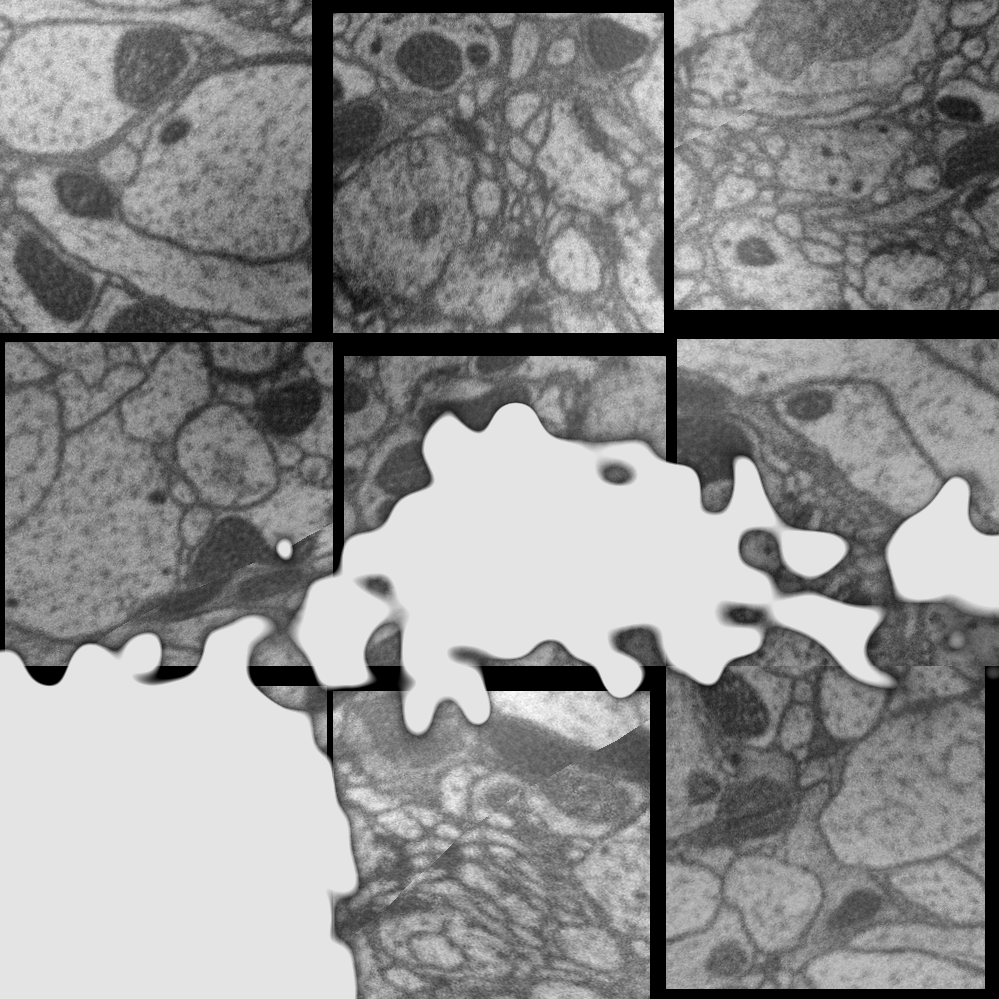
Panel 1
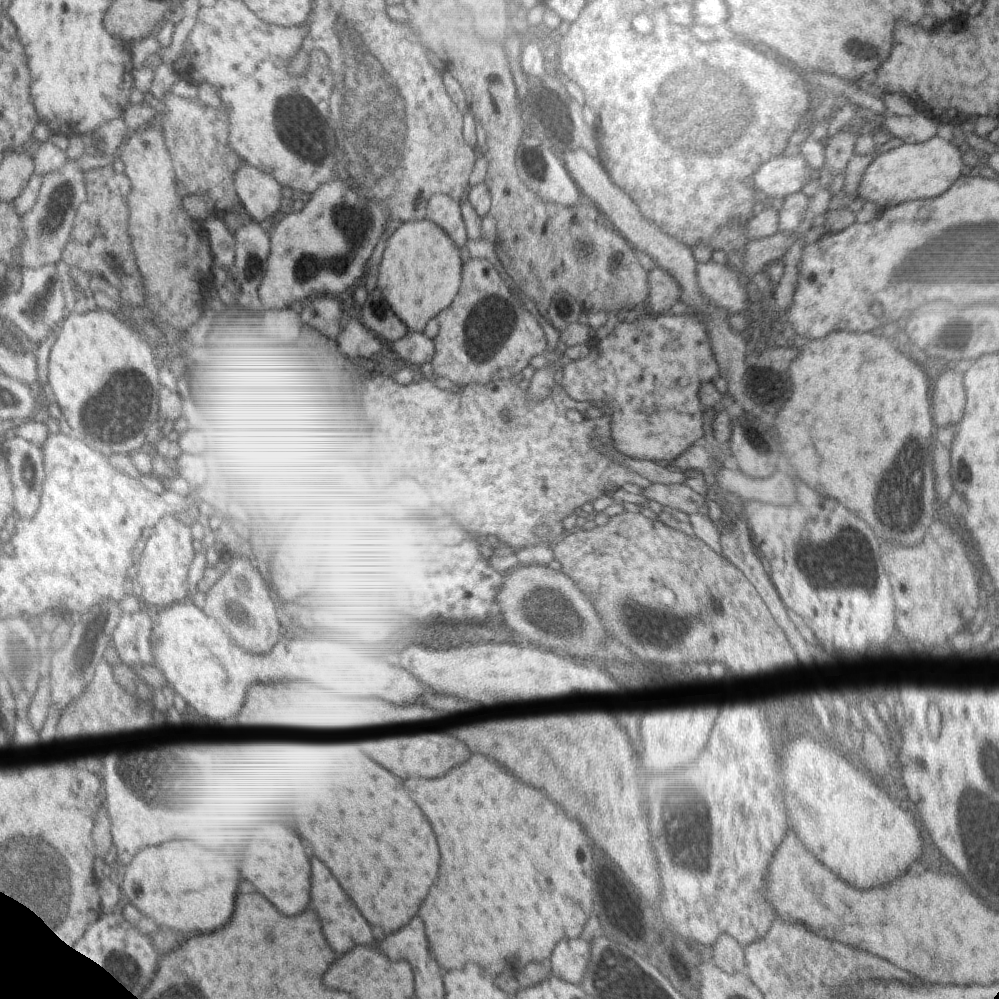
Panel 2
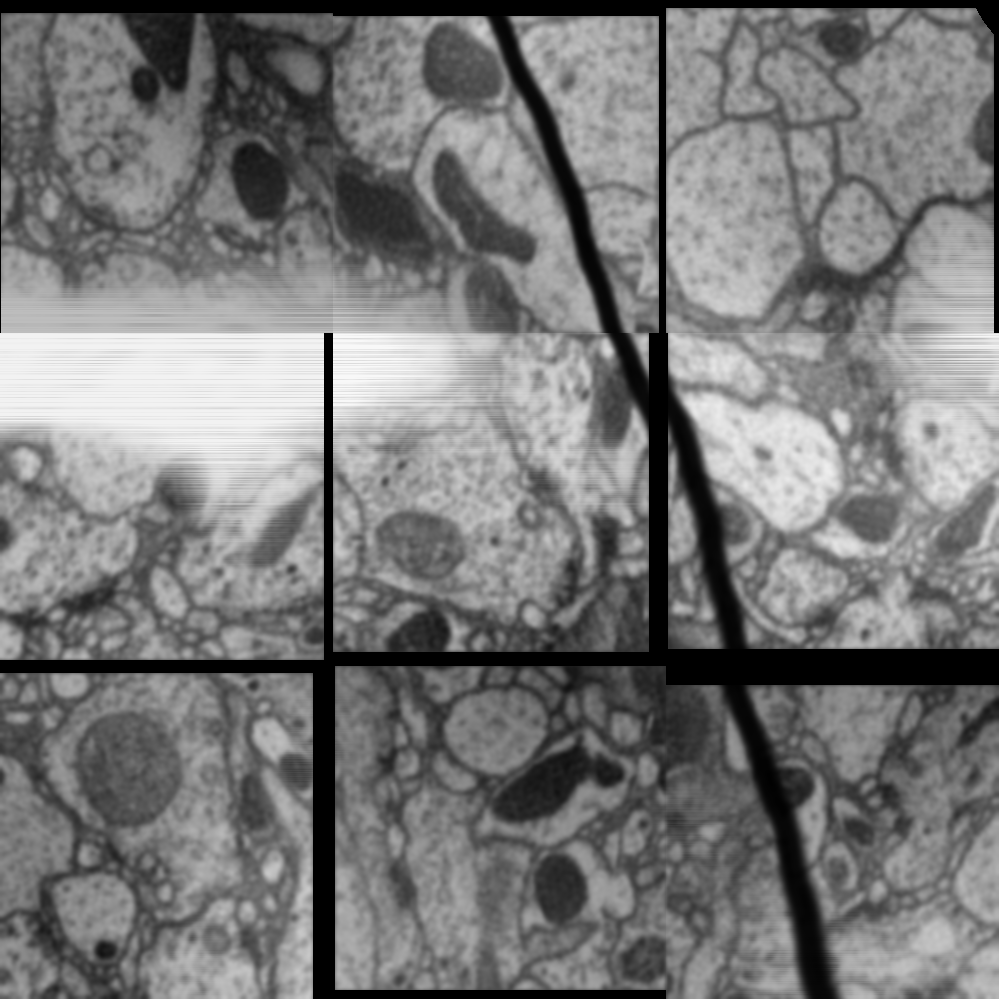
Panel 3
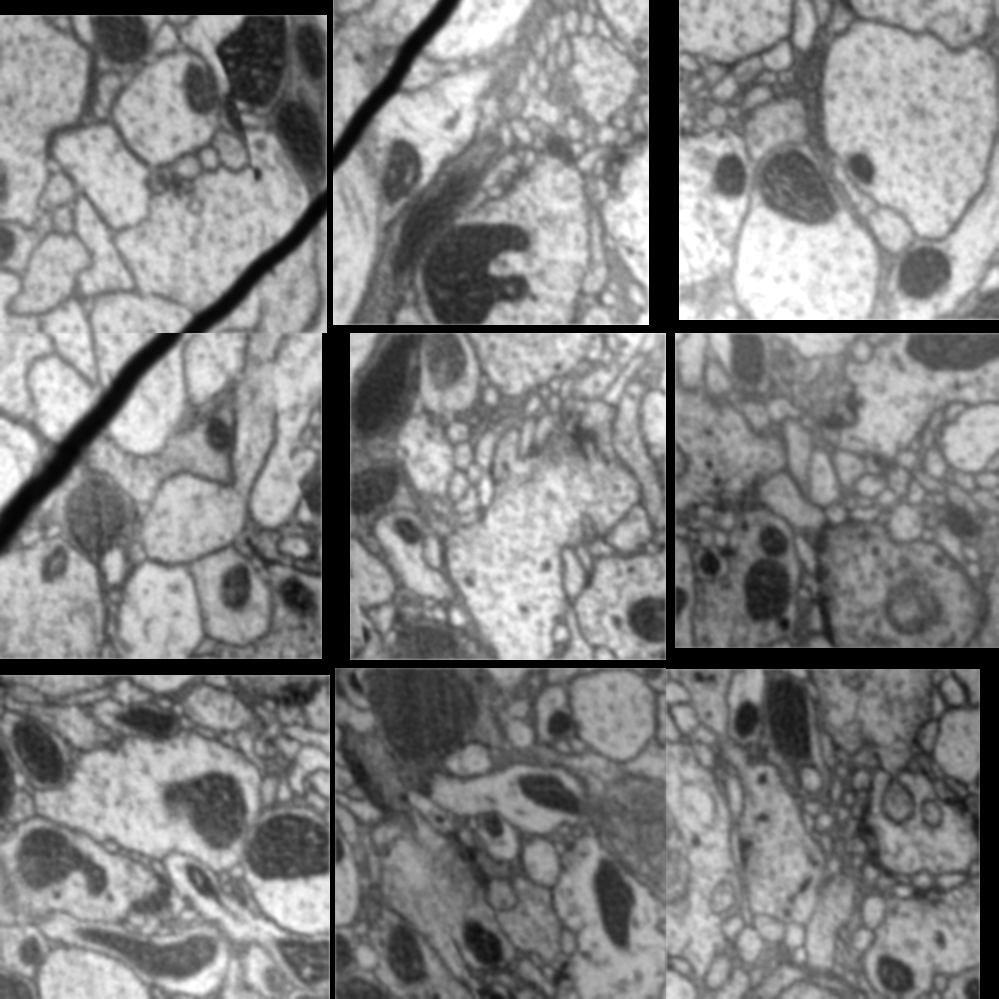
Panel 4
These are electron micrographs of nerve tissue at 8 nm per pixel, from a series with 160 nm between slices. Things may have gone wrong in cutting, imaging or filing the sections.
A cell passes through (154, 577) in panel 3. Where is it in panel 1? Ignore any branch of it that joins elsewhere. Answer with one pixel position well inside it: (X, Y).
(517, 112)

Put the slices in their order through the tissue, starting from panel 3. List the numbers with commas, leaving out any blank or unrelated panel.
3, 2, 4, 1

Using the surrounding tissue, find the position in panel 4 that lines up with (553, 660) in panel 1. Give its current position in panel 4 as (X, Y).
(252, 773)

